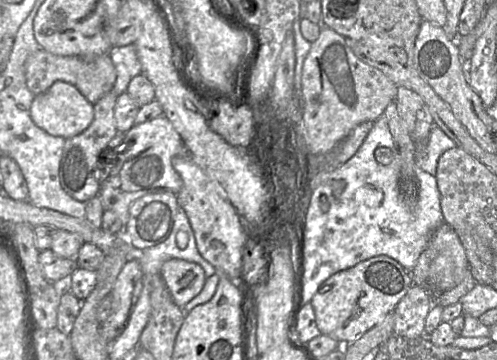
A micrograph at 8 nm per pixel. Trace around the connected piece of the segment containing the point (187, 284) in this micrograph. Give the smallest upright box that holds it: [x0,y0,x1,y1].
[161,258,206,308]

